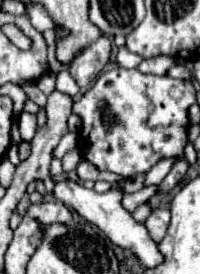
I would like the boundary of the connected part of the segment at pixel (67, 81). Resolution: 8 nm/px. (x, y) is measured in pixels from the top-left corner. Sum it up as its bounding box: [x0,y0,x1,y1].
[56,71,80,97]

